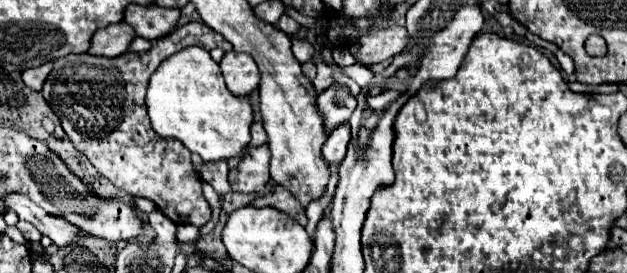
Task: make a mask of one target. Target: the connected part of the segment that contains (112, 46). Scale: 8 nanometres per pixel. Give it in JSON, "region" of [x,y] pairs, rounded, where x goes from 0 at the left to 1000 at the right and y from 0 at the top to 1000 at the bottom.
{"region":[[[198,77],[172,92],[159,114],[153,114],[153,128],[147,136],[147,165],[144,165],[140,194],[144,201],[163,201],[163,209],[188,209],[204,179],[214,128],[217,128],[214,106]]]}

